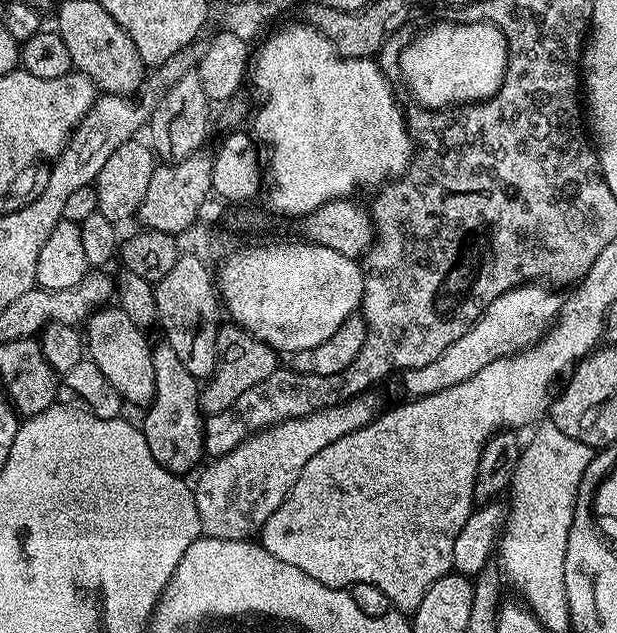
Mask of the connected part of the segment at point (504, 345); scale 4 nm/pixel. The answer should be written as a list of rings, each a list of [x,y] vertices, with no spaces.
[[[525,283],[516,289],[506,291],[486,307],[482,316],[462,335],[462,339],[454,339],[434,363],[426,363],[426,367],[403,370],[404,389],[409,398],[434,395],[438,391],[446,391],[446,387],[454,387],[454,383],[462,383],[470,379],[470,375],[478,375],[482,367],[503,357],[511,357],[531,348],[552,327],[556,316],[560,314],[562,297],[551,293],[544,283]]]

